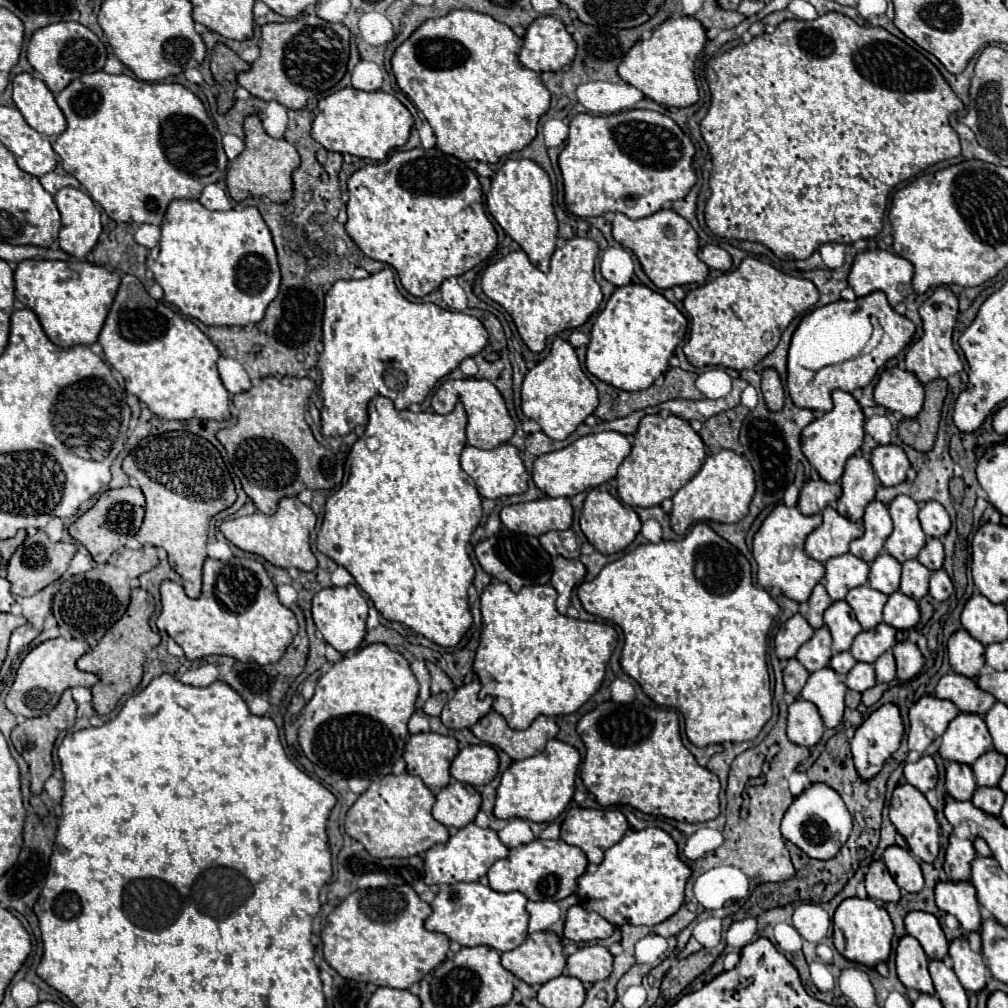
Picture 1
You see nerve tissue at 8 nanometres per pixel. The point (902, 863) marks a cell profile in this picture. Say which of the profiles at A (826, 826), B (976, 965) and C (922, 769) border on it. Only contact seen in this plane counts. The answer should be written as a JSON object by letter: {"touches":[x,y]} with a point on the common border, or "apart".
{"A":"apart","B":"apart","C":"apart"}

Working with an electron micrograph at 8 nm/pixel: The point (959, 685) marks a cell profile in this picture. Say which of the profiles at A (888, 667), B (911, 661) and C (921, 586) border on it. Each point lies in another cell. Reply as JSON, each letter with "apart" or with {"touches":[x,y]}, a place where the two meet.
{"A":"apart","B":"apart","C":"apart"}

